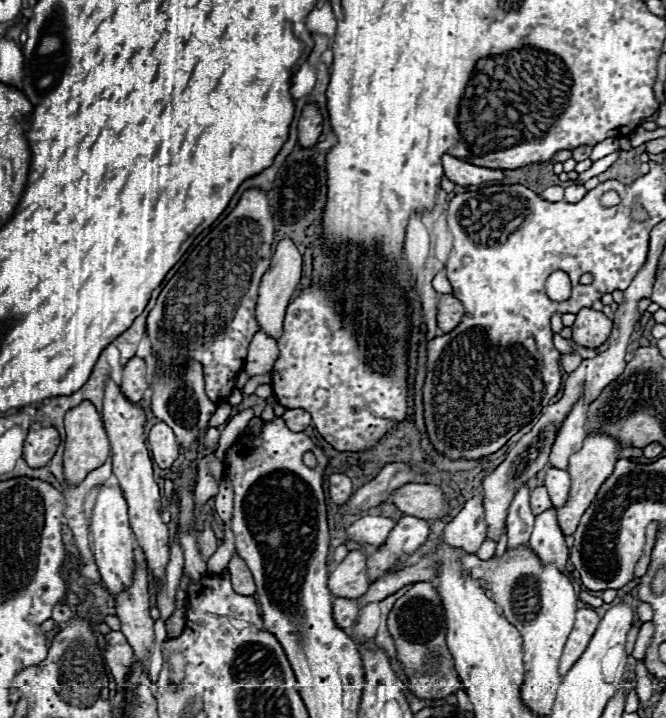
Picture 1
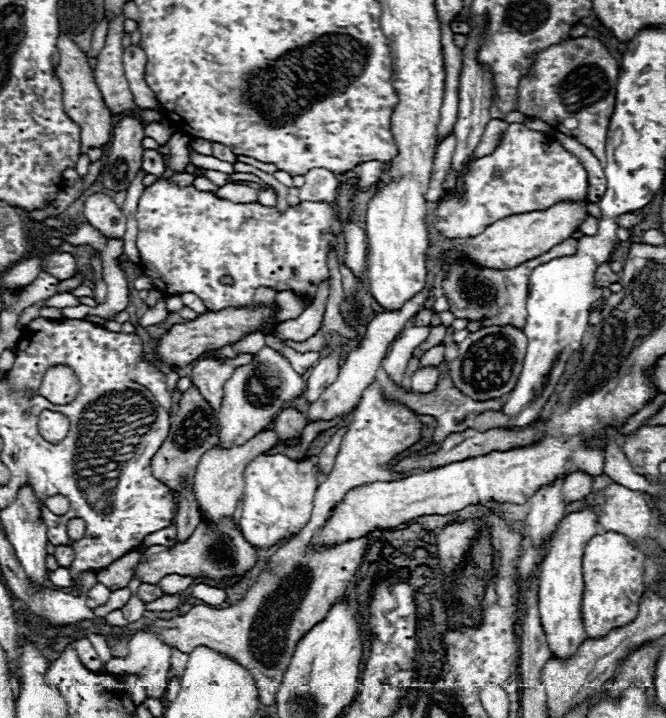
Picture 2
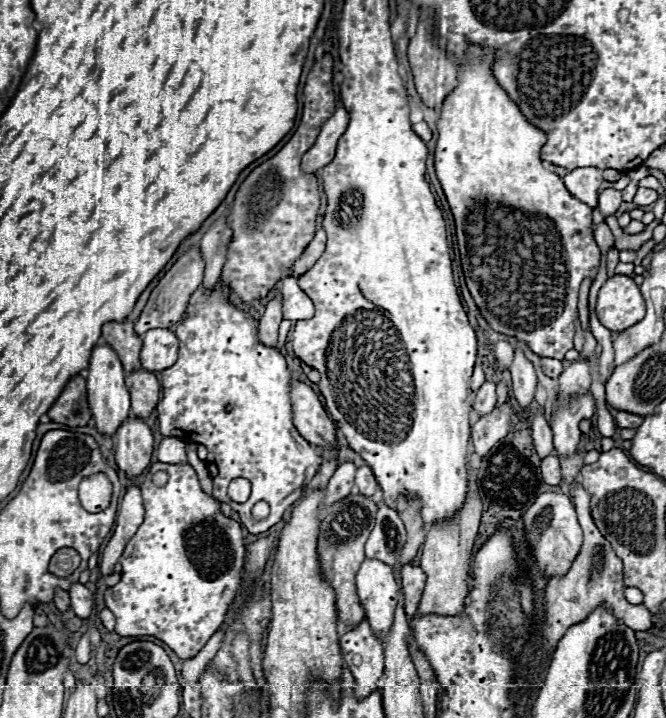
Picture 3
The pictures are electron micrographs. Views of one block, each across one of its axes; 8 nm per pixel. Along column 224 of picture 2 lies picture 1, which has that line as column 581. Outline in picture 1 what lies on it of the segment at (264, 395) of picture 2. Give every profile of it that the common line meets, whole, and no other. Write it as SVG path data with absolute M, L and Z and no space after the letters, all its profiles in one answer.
M578 398L578 402L572 406L570 414L564 418L562 428L558 430L556 442L552 446L550 464L554 468L568 468L570 454L578 452L582 448L582 442L586 440L586 410L590 402L586 398Z

